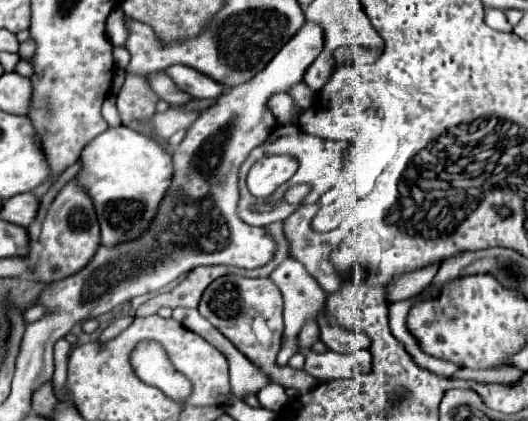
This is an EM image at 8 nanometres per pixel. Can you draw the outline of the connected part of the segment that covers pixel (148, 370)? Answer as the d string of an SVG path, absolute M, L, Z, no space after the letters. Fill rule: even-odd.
M140 341L130 355L130 365L140 381L158 387L166 397L180 401L190 395L190 381L172 367L158 341Z

